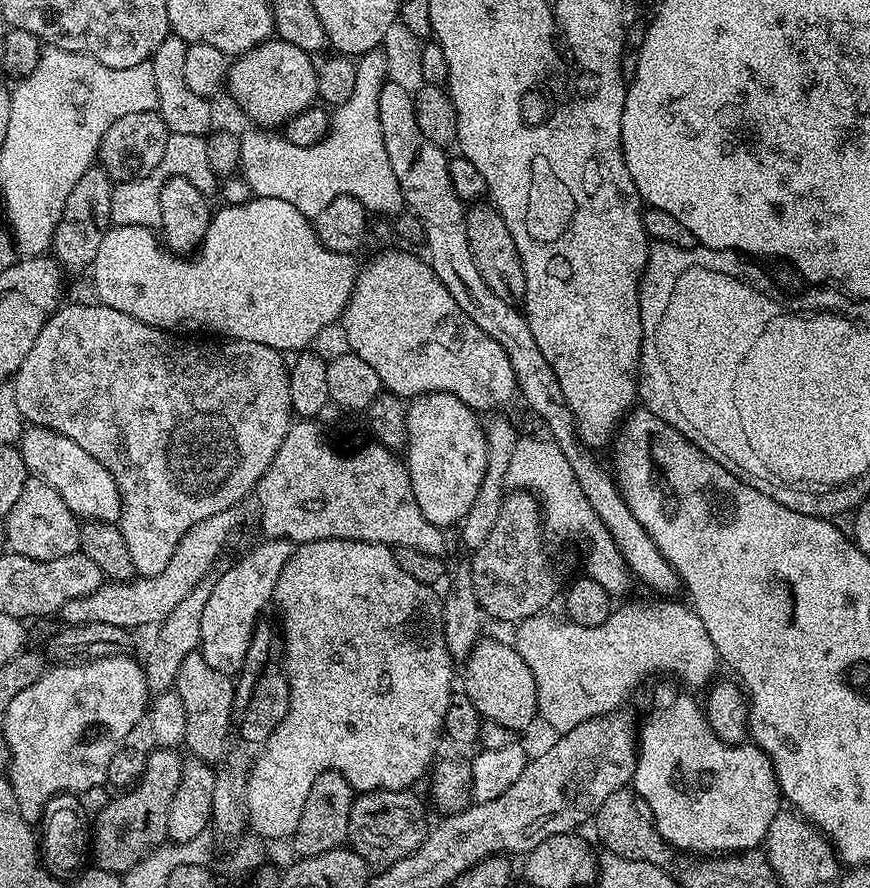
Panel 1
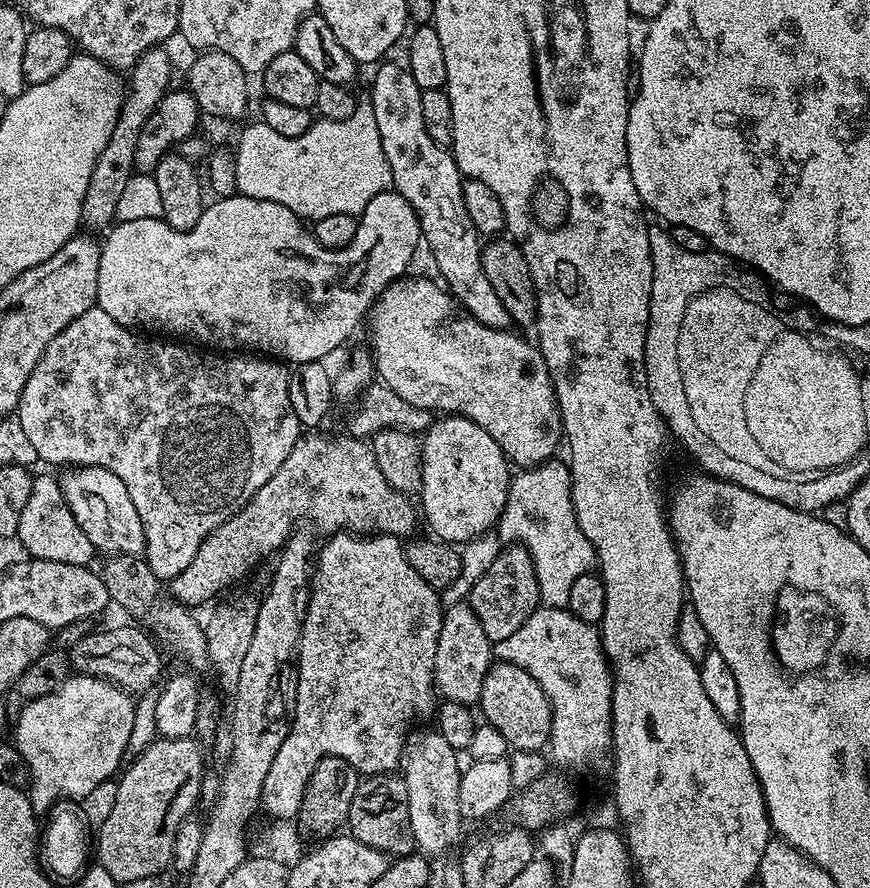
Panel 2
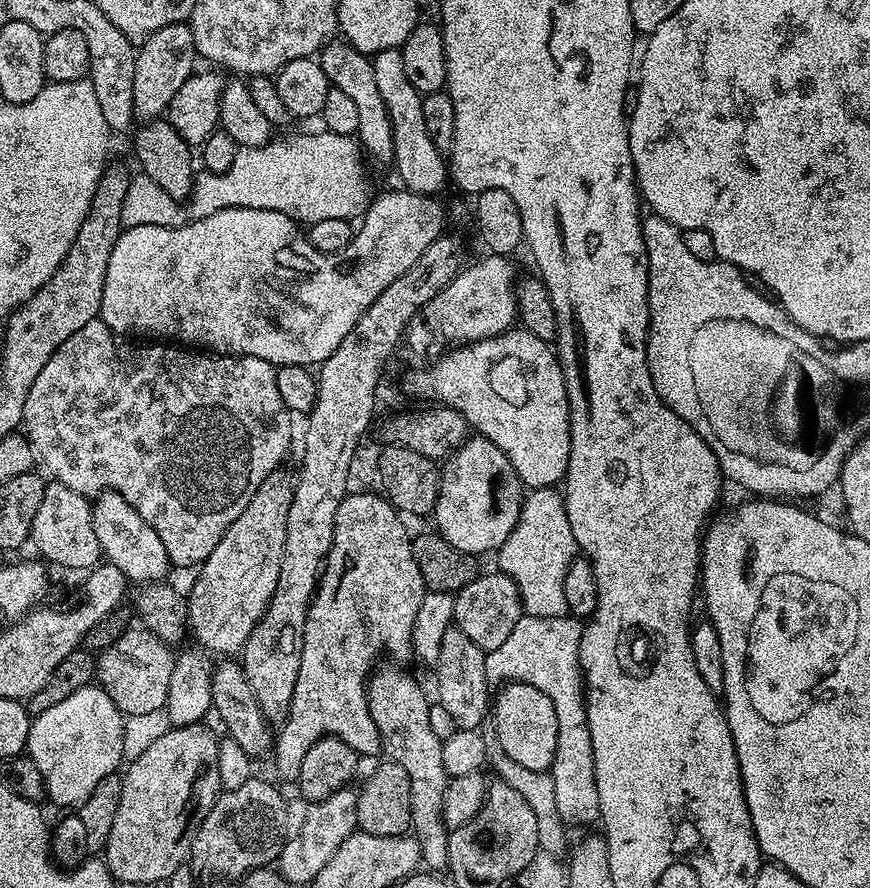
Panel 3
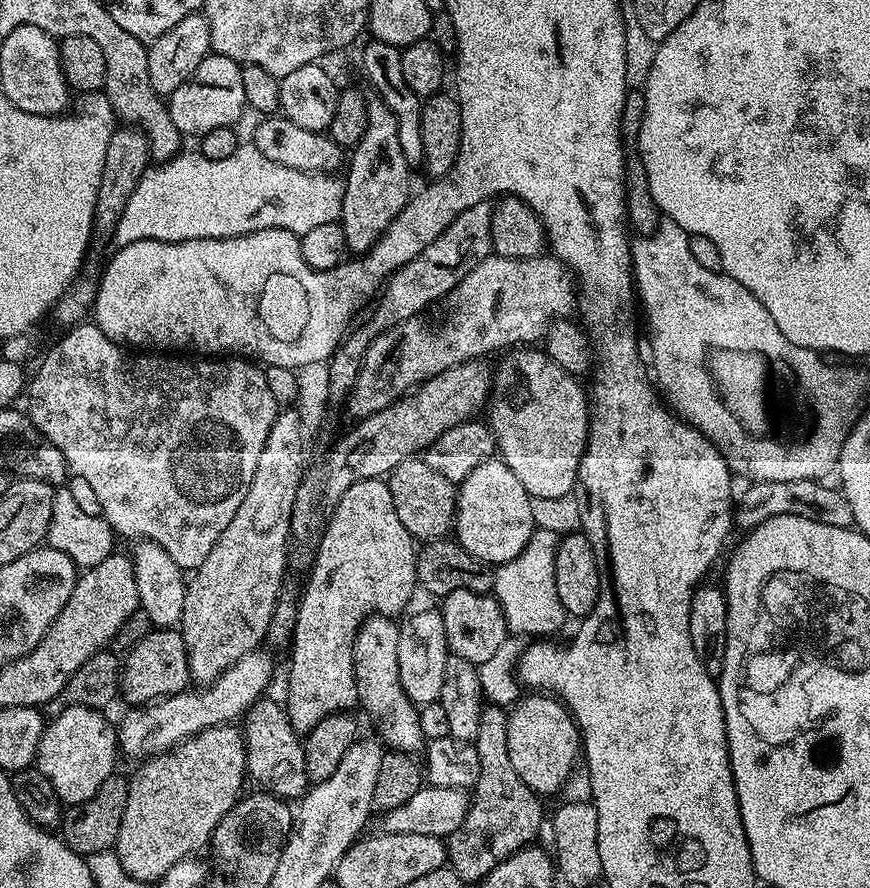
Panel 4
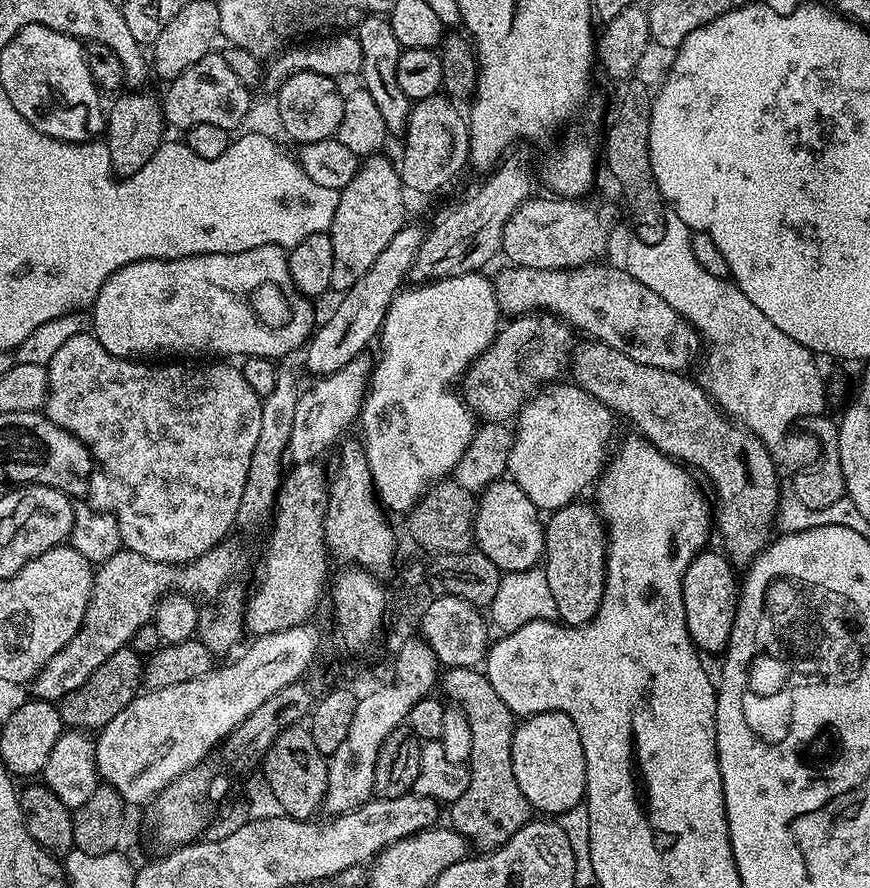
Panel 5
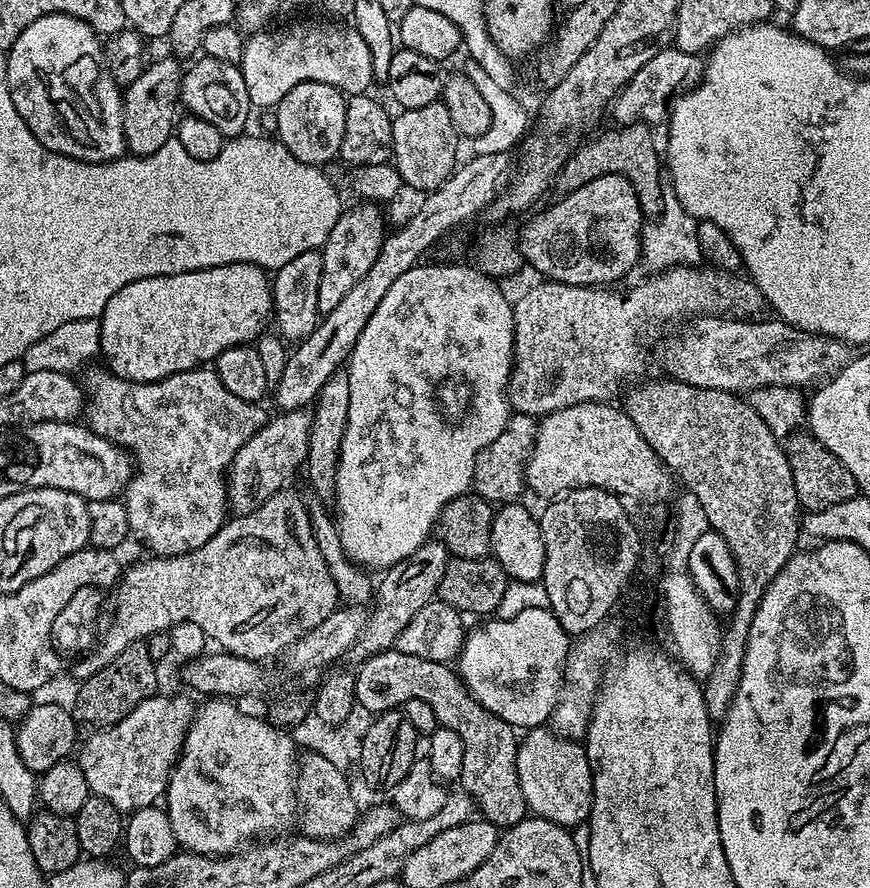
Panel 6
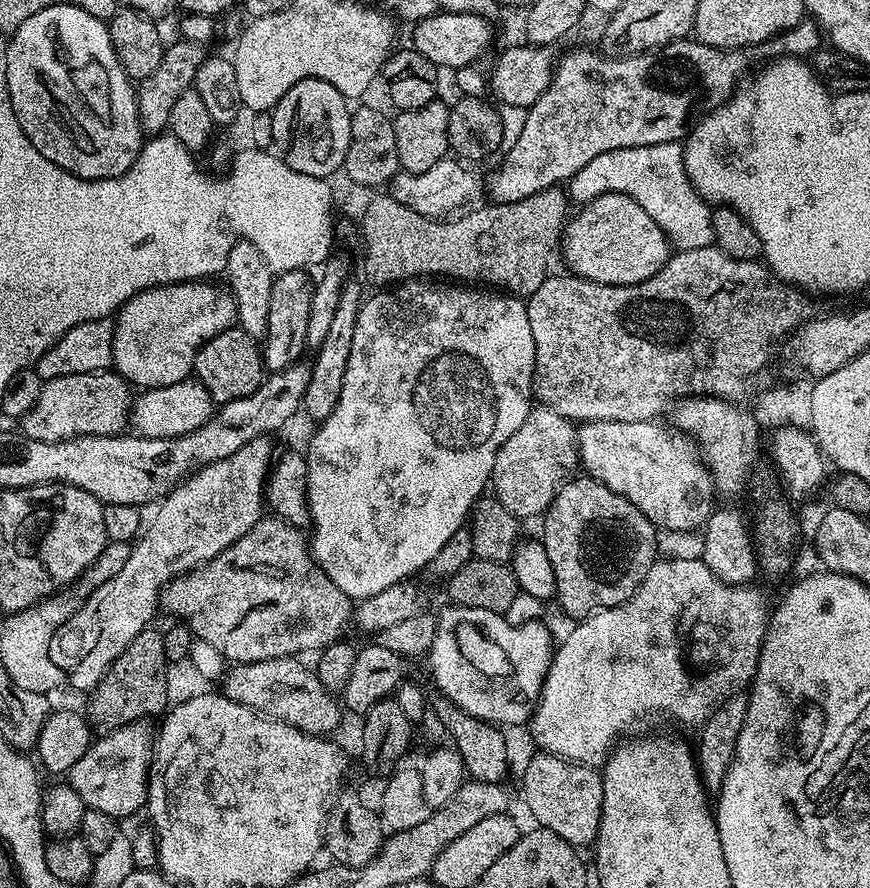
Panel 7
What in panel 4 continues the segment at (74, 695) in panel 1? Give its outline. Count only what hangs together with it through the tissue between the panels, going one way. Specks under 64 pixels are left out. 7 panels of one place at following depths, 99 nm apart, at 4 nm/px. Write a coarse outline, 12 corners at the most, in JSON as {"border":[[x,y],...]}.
{"border":[[74,706],[44,725],[34,766],[65,805],[117,771],[118,732]]}

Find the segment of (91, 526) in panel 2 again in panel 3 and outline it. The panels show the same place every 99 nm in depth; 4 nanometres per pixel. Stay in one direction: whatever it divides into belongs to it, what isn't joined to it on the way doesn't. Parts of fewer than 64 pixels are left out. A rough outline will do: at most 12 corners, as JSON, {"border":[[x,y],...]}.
{"border":[[99,493],[92,521],[103,559],[129,582],[167,577],[162,538],[122,494]]}

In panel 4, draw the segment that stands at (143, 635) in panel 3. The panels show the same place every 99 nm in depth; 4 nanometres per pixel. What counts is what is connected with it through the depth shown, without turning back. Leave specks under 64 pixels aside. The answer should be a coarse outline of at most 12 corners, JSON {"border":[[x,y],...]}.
{"border":[[153,630],[127,653],[125,705],[143,706],[189,687],[186,642]]}

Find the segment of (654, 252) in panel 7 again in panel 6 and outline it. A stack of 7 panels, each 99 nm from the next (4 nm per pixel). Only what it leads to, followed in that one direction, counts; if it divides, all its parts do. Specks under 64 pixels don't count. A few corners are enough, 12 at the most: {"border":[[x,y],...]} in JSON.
{"border":[[624,176],[561,195],[518,232],[557,284],[612,286],[641,263]]}

